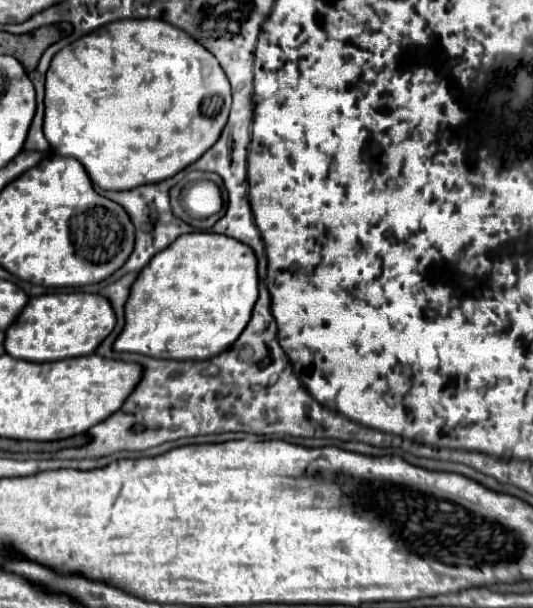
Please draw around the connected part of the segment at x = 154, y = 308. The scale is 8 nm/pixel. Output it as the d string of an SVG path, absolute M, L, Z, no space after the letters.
M187 233L177 237L147 269L141 271L131 287L131 297L125 305L127 323L117 337L115 351L143 353L157 359L209 359L227 351L251 319L257 301L257 257L253 249L233 237L219 233Z

